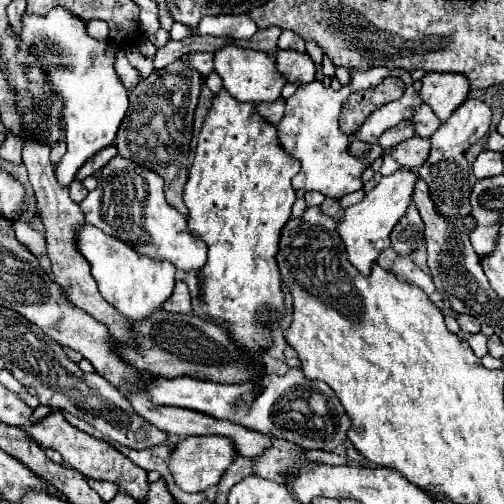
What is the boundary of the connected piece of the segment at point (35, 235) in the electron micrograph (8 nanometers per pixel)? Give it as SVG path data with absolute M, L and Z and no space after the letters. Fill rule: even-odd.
M26 218L14 220L12 222L14 230L16 230L16 238L26 244L26 248L30 248L30 252L34 254L46 254L46 238L44 234L40 234L38 230L34 230Z

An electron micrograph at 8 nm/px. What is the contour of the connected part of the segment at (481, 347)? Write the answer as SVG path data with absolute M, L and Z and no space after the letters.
M458 332L458 336L460 336L460 338L464 338L464 340L470 344L470 348L474 350L474 354L476 354L478 358L486 356L486 352L488 352L488 350L486 350L486 340L488 340L488 338L486 338L484 334L480 334L480 332L478 332L478 334L466 334L466 332Z

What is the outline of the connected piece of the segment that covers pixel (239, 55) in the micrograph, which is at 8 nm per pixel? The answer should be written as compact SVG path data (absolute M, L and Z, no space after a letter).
M224 44L220 50L214 52L214 70L222 78L224 88L240 102L264 102L280 98L280 90L286 84L286 78L276 68L276 58L268 56L266 52L242 48L238 44Z

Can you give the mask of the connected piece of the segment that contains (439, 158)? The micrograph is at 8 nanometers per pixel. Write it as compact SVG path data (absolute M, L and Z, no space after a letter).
M468 98L452 112L450 120L446 120L446 124L442 124L436 130L436 134L430 138L432 152L430 152L428 160L418 168L418 174L422 180L426 180L430 192L432 192L432 200L434 200L438 212L442 212L444 216L454 218L454 216L470 214L470 204L468 204L470 166L464 158L464 152L472 144L482 140L488 134L490 126L492 126L490 108L486 108L486 104L482 104L482 100L478 100L478 98Z

